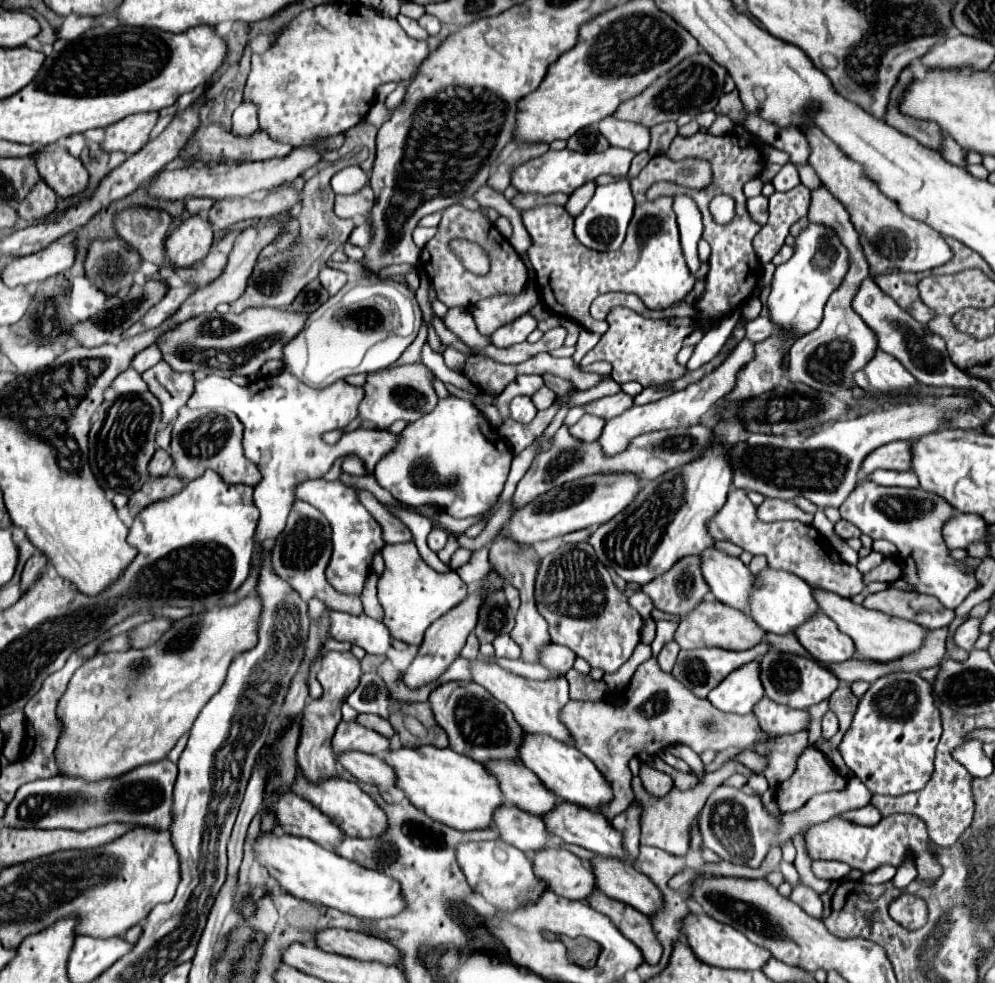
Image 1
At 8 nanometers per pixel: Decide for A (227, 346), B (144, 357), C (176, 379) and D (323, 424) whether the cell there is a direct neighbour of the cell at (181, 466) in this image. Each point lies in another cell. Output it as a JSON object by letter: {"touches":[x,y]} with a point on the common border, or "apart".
{"A":"apart","B":"apart","C":{"touches":[177,414]},"D":{"touches":[242,435]}}

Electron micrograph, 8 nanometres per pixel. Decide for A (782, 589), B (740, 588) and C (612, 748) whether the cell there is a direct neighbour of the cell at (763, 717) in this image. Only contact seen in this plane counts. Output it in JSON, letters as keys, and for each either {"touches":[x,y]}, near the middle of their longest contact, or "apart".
{"A":"apart","B":"apart","C":{"touches":[770,733]}}

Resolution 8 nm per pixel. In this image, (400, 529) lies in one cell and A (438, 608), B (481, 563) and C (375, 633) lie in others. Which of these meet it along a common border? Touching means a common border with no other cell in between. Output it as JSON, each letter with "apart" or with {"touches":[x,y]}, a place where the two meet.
{"A":{"touches":[398,543]},"B":"apart","C":"apart"}

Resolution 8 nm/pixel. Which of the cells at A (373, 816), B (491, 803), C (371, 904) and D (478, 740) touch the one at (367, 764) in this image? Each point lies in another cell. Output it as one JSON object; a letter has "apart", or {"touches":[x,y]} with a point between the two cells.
{"A":{"touches":[355,779]},"B":{"touches":[393,769]},"C":"apart","D":"apart"}

